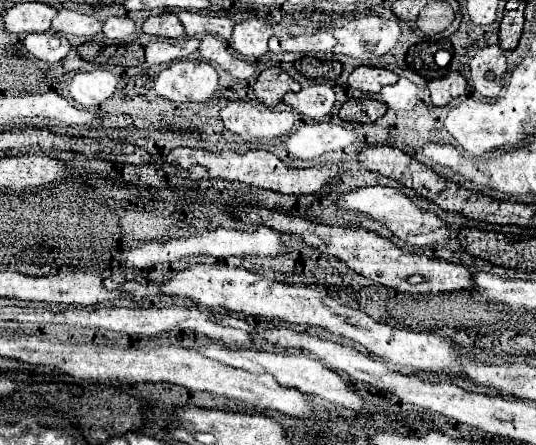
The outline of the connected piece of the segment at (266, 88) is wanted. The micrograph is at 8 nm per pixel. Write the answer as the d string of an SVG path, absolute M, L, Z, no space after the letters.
M273 67L273 69L265 69L259 75L259 79L255 83L255 97L263 105L273 107L273 105L281 103L285 93L299 91L299 89L301 89L301 85L295 79L291 79L283 69Z

